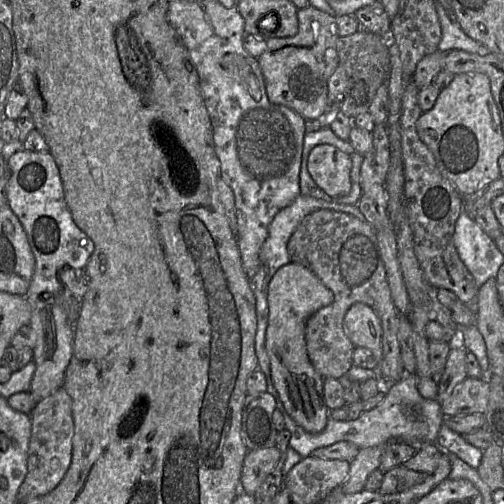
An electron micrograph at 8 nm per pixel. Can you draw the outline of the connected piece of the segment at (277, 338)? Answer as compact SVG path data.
M295 262L281 266L267 285L268 325L265 349L269 357L273 386L284 411L304 430L321 432L327 424L330 410L323 398L324 378L311 364L305 344L307 319L333 302L334 294L308 268Z

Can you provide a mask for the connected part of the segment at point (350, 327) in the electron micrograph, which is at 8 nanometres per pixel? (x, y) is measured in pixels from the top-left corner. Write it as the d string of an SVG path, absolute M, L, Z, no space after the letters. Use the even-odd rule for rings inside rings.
M355 303L346 312L343 327L355 347L371 350L378 366L382 357L382 325L375 311L367 304Z

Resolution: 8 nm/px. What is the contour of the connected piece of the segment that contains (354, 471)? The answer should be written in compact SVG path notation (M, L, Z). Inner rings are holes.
M386 444L361 448L350 461L350 471L346 480L338 487L345 494L354 494L365 489L368 476L380 465L380 458Z

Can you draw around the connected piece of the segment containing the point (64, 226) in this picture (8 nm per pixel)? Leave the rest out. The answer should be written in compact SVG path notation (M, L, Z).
M24 148L23 150L15 152L8 159L7 169L11 174L7 184L8 205L20 220L35 257L34 273L25 296L32 309L29 326L34 330L36 336L36 342L32 348L32 361L35 362L36 368L29 391L35 400L39 402L63 387L66 370L73 354L73 328L77 320L77 312L73 309L73 294L61 281L60 271L63 267L85 270L85 266L93 253L94 243L89 236L75 224L72 218L72 214L65 200L58 166L49 152L35 152Z

